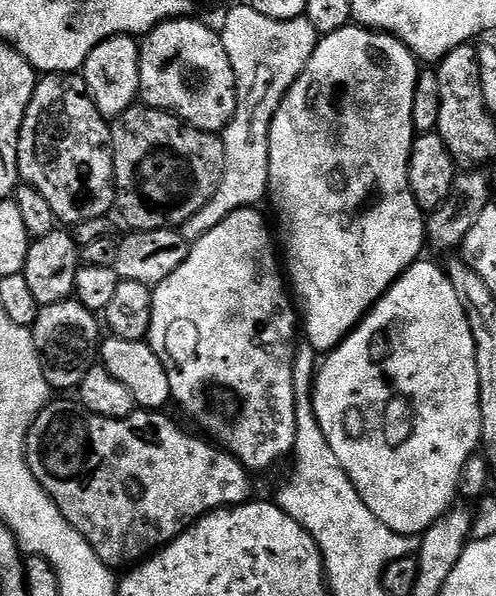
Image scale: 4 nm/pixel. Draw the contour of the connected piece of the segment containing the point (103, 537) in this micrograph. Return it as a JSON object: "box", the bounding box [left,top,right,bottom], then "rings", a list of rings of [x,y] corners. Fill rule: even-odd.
{"box":[26,400,251,569],"rings":[[[77,400],[57,401],[41,409],[32,423],[26,436],[26,462],[40,487],[60,507],[64,519],[88,539],[96,555],[111,569],[137,566],[207,513],[251,500],[251,470],[221,448],[213,449],[208,442],[189,437],[172,418],[165,417],[165,412],[136,411],[131,417],[108,419],[88,412]]]}

